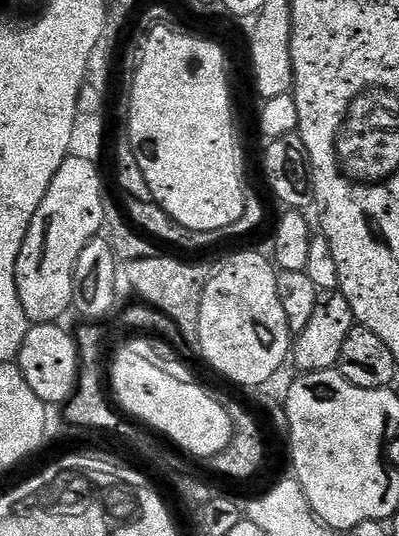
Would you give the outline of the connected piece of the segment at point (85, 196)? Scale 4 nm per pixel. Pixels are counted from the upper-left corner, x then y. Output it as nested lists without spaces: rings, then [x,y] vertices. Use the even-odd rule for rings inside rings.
[[[72,154],[68,155],[65,162],[61,162],[57,174],[53,174],[53,182],[49,182],[49,190],[45,190],[45,198],[41,198],[41,206],[37,206],[37,214],[33,214],[33,222],[25,234],[21,254],[17,254],[17,294],[25,314],[36,324],[62,321],[62,316],[72,311],[73,274],[77,258],[81,258],[81,250],[85,250],[85,246],[89,246],[89,242],[104,231],[109,220],[107,208],[103,205],[103,180],[99,177],[99,168],[95,163],[94,159]]]

